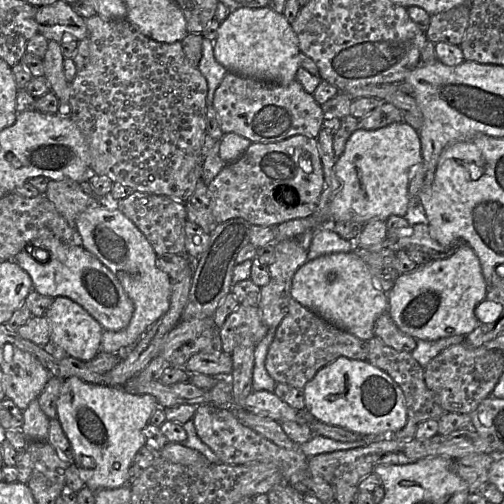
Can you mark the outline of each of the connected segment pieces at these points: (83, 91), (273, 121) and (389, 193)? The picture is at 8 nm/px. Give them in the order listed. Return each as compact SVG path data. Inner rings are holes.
M98 14L86 19L90 39L90 61L79 70L69 84L69 99L63 104L63 110L75 122L89 147L91 173L109 177L113 182L130 186L134 191L168 196L187 203L200 181L202 181L205 153L203 143L206 131L206 98L208 84L198 68L192 66L186 58L181 41L173 43L159 42L141 33L127 19L107 19Z
M230 71L225 74L215 90L213 108L224 133L233 132L252 142L260 143L278 142L295 135L317 138L325 119L322 106L316 102L313 94L303 88L299 81L294 80L288 85L279 85L241 76Z
M406 122L377 130L357 129L335 163L340 189L330 204L326 225L345 221L364 225L372 220L386 221L391 215L405 217L410 207L410 182L422 162L419 131Z

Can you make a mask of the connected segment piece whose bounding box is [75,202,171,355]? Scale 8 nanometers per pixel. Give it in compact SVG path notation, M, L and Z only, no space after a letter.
M112 202L98 204L82 212L75 221L82 247L92 253L116 277L132 301L134 311L127 327L119 331L104 330L100 351L124 353L169 309L171 279L157 264L157 254L145 235Z

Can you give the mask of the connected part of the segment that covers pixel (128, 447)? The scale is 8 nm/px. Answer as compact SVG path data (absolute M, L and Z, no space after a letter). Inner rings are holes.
M75 376L63 381L57 400L57 419L72 446L79 475L90 490L115 489L128 484L128 470L137 452L146 444L143 430L158 407L150 394L91 384Z

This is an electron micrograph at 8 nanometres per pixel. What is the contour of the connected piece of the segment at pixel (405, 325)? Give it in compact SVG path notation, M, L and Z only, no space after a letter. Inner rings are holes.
M462 244L448 258L433 260L401 274L387 293L388 313L402 332L417 340L466 336L479 325L475 310L487 292L478 256L470 246Z

